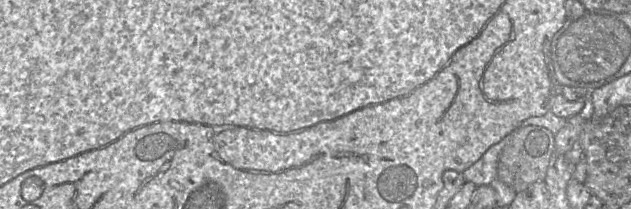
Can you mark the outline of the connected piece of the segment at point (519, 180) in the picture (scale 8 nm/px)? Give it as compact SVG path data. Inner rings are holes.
M527 126L515 129L499 158L497 179L511 187L516 193L525 191L536 182L543 182L549 162L555 153L554 134L541 126Z

